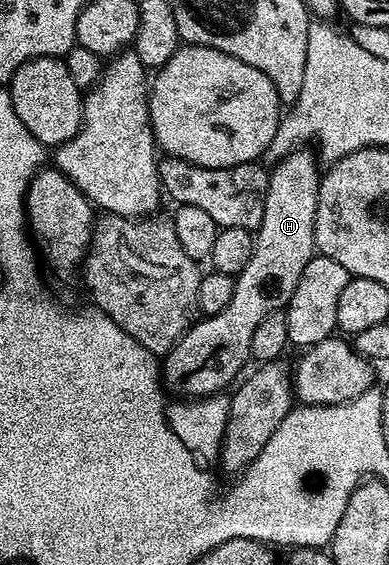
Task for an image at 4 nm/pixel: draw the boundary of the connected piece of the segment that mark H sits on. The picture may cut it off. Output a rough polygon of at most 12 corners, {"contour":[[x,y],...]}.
{"contour":[[311,150],[271,168],[230,305],[163,360],[173,396],[231,388],[317,254]]}

